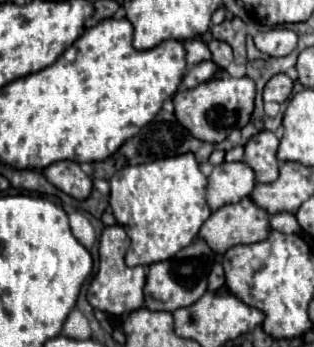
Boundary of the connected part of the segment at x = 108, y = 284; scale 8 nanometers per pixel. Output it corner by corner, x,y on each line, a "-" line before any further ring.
113,225
113,227
105,227
105,231
101,233
99,239
99,255
101,255
101,263
99,263
99,271
93,277
91,285
89,285
89,293
87,299
89,303
105,313
111,315
123,315
123,313
131,313
139,307
143,307
143,287
145,287
145,267
137,265
137,267
127,267
125,265
125,253
129,249
129,237
125,233
125,229
121,225

